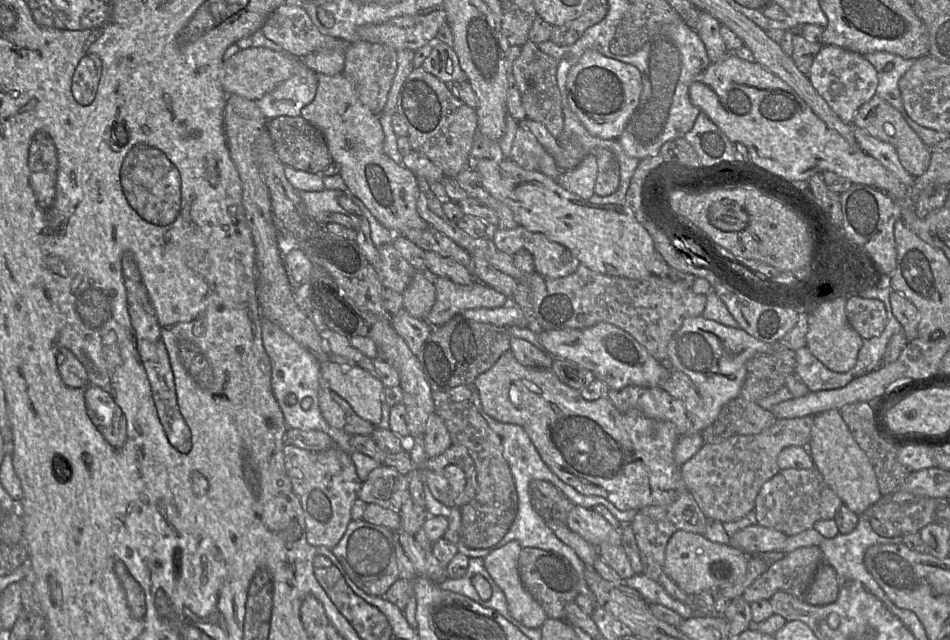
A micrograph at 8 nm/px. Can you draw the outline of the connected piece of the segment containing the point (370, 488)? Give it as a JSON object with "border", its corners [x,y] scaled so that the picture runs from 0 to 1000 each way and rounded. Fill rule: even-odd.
{"border":[[[405,727],[389,738],[377,770],[377,778],[386,788],[398,788],[419,802],[431,777],[429,744]]]}

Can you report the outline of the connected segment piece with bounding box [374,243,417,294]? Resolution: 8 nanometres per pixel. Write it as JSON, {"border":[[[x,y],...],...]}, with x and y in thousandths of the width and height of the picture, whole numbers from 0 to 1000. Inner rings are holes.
{"border":[[[413,380],[397,389],[400,403],[394,419],[403,447],[424,459],[439,422],[423,402]]]}

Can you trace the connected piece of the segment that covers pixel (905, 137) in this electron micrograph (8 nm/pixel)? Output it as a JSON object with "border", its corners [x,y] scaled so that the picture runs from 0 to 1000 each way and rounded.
{"border":[[[922,147],[901,173],[898,195],[909,202],[917,213],[940,227],[952,264],[960,275],[969,275],[978,261],[980,231],[957,197],[948,177]]]}

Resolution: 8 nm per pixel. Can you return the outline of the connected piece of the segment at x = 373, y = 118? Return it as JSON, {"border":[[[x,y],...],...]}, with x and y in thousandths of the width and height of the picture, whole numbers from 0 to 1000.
{"border":[[[361,114],[353,119],[335,117],[332,153],[317,170],[316,181],[338,205],[351,255],[357,258],[357,272],[367,298],[384,319],[404,355],[415,367],[423,367],[431,358],[444,359],[453,353],[439,330],[441,297],[438,273],[425,258],[416,255],[404,238],[405,211],[399,183],[380,159],[373,134]]]}

